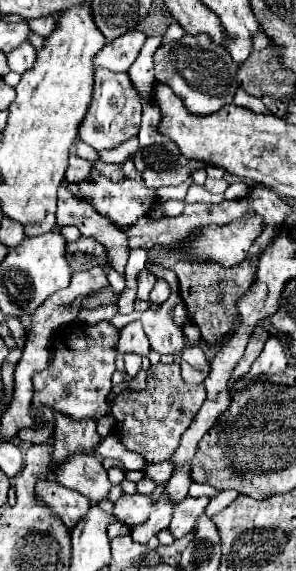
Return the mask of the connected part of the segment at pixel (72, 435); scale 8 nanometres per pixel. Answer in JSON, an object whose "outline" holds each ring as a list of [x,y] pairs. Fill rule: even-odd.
{"outline":[[[54,413],[54,433],[52,433],[52,461],[64,461],[70,453],[82,449],[94,451],[100,435],[96,433],[94,419],[72,419],[64,413]]]}

